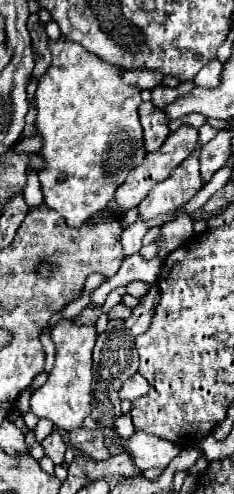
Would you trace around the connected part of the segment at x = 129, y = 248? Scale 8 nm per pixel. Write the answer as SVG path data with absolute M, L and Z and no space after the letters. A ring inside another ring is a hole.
M166 214L166 216L160 216L160 218L154 218L154 220L136 220L134 224L126 226L124 232L122 232L122 248L124 248L124 254L130 256L130 254L136 254L140 248L142 248L142 238L144 234L154 228L154 226L164 226L172 220L176 220L178 214Z

